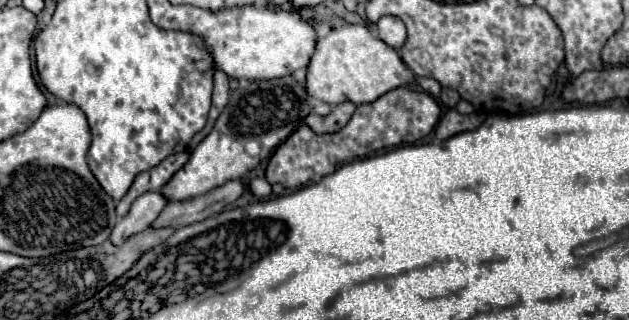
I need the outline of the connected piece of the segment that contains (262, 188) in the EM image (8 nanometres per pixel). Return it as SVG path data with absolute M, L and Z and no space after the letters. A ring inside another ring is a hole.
M253 178L249 182L249 190L253 196L257 198L267 198L271 194L271 184L265 180L265 178Z

